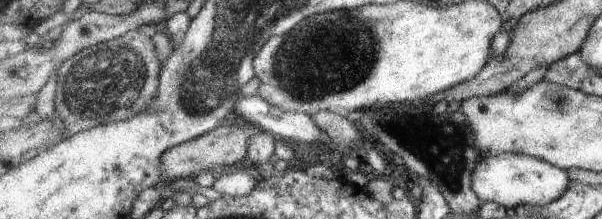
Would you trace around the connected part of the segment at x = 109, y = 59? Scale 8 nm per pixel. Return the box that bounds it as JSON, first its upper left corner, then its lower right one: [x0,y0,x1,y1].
[55,29,162,138]

